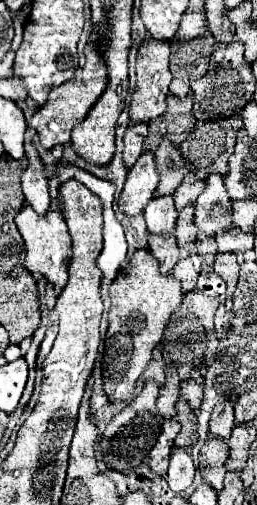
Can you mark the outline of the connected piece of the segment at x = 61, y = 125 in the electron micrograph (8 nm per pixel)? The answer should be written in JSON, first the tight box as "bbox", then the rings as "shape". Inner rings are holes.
{"bbox":[29,32,107,150],"shape":[[[93,32],[89,42],[87,42],[87,50],[85,50],[85,56],[87,56],[85,68],[77,74],[75,80],[69,80],[69,82],[65,82],[57,88],[53,88],[47,104],[41,106],[33,114],[29,124],[37,130],[37,134],[41,138],[41,146],[45,150],[51,150],[57,144],[67,144],[71,140],[73,128],[87,116],[87,112],[93,108],[93,104],[105,92],[105,88],[107,88],[107,66],[105,66],[105,60],[101,56],[99,42],[101,42],[101,32]]]}

